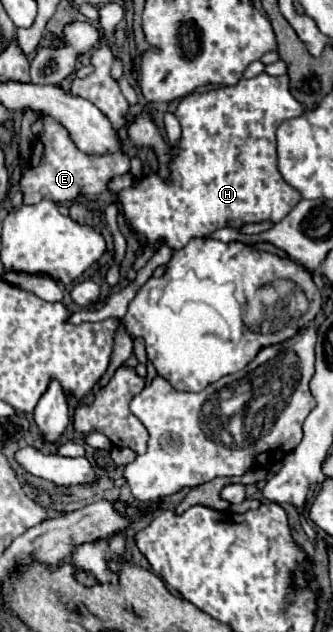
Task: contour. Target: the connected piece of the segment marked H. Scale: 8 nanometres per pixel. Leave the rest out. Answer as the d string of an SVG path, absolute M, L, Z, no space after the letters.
M258 74L256 78L250 78L250 80L240 80L236 86L226 86L226 88L218 88L218 90L210 90L210 92L204 92L204 94L190 94L186 96L180 104L178 104L178 110L176 110L176 118L180 120L180 126L182 126L182 138L180 138L180 146L174 150L174 160L172 160L172 180L166 184L162 178L158 178L156 174L152 176L146 176L142 178L138 184L126 188L126 190L120 190L118 192L118 200L122 204L122 210L124 210L124 216L128 218L128 222L134 226L136 232L144 234L148 238L148 242L158 248L164 240L164 244L168 244L170 248L174 250L180 250L184 248L192 238L198 238L198 236L204 236L204 234L210 234L214 232L216 228L224 228L224 226L232 226L232 228L240 228L248 222L264 222L264 220L270 220L270 222L280 222L300 200L300 192L296 188L292 188L284 178L282 174L278 172L278 166L276 166L276 130L278 126L284 122L284 120L290 120L290 118L296 118L304 112L304 106L290 94L290 88L288 88L288 76L268 76L268 74Z

